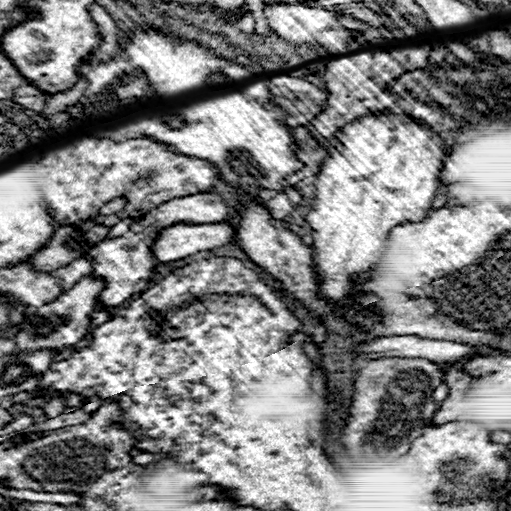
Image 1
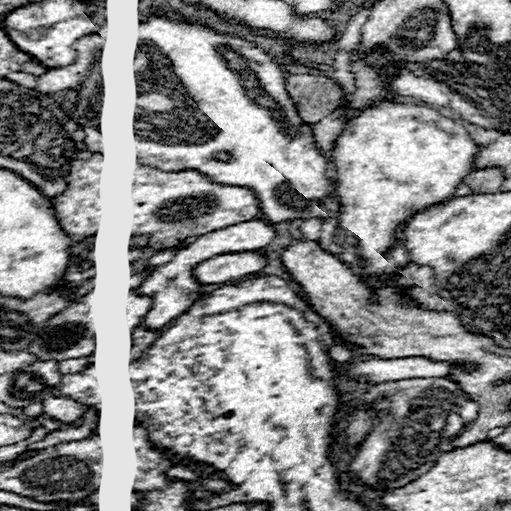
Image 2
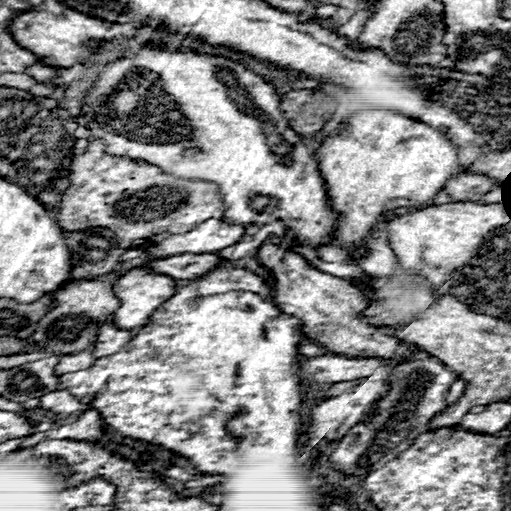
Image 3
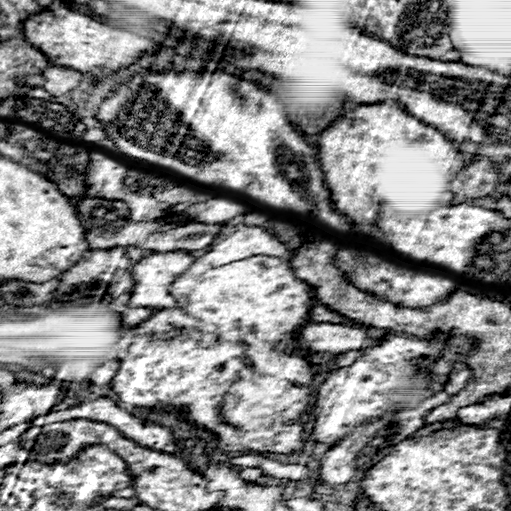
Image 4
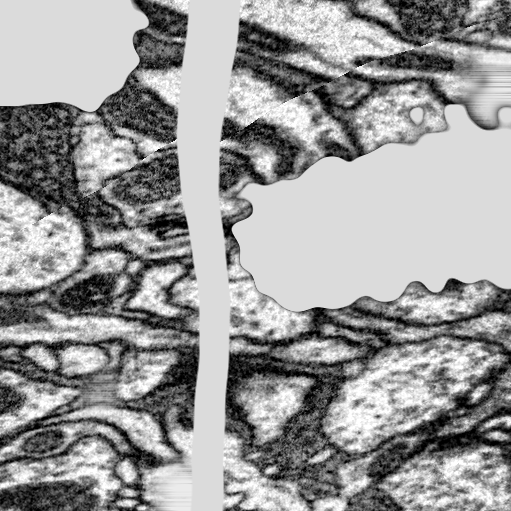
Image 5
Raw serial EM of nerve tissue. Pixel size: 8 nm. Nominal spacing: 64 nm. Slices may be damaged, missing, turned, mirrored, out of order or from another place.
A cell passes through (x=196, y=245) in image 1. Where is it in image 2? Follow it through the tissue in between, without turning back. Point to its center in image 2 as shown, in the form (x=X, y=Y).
(x=222, y=268)

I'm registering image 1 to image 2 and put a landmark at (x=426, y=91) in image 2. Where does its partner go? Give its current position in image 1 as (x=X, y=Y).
(x=408, y=88)

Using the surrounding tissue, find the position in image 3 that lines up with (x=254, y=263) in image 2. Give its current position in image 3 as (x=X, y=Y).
(x=221, y=263)

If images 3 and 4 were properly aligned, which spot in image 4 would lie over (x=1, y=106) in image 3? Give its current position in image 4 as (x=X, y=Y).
(x=6, y=109)

